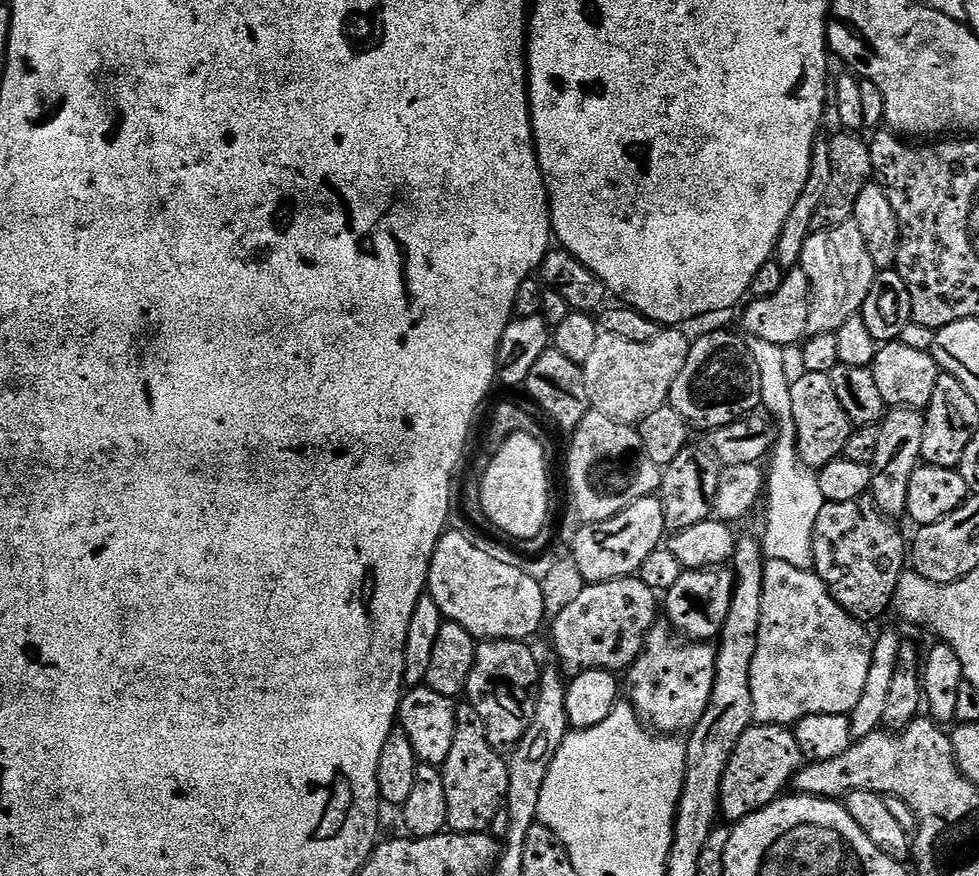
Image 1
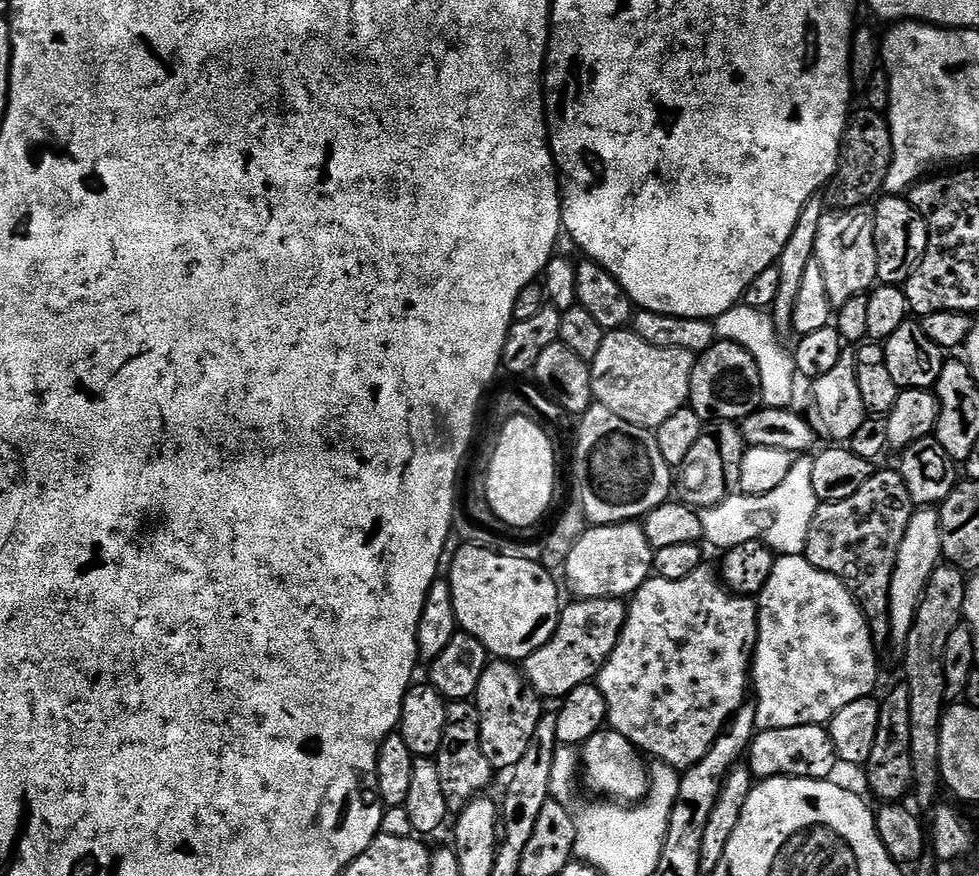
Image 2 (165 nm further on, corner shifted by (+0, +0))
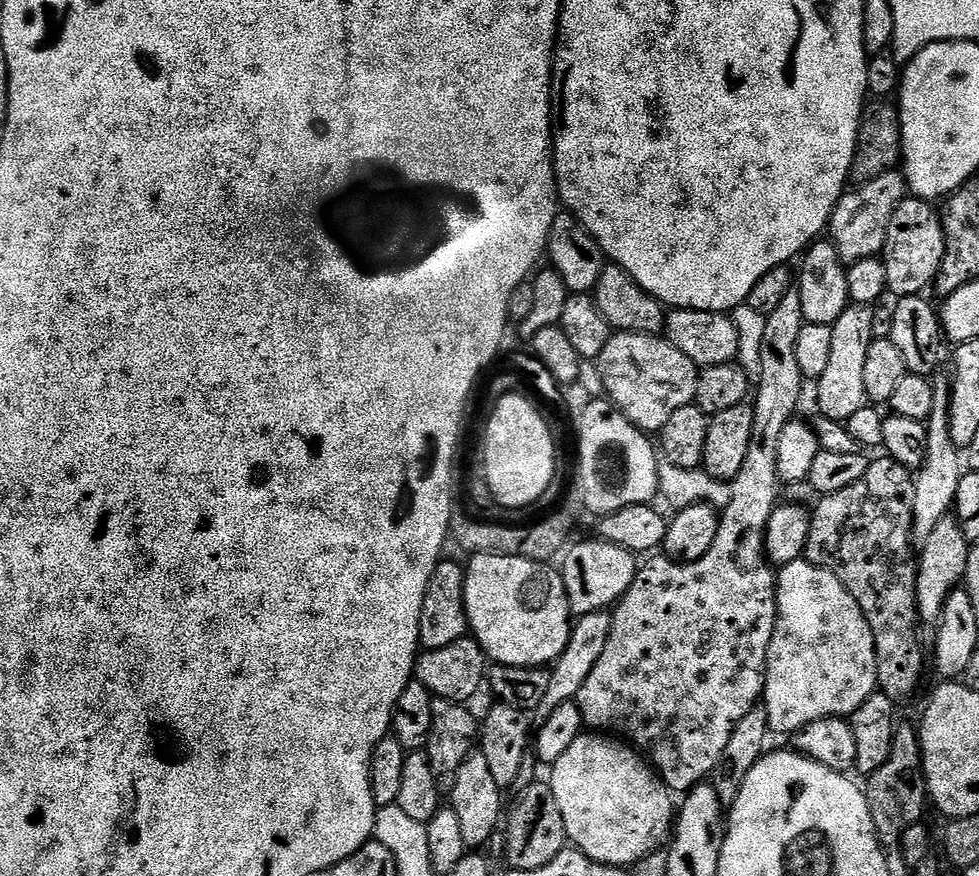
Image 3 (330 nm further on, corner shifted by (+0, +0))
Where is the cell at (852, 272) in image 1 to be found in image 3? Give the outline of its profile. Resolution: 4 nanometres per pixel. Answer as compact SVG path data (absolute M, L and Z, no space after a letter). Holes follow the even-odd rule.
M893 170L882 174L882 178L874 178L868 184L862 184L845 191L832 211L832 219L826 229L832 245L838 250L845 265L859 260L870 260L879 257L884 251L884 243L888 237L890 218L894 210L909 195L908 186L904 182L904 173Z

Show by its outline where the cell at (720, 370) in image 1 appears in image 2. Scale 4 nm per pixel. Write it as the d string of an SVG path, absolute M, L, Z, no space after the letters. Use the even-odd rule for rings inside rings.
M717 340L696 356L688 404L705 422L739 422L761 407L758 364L742 345Z

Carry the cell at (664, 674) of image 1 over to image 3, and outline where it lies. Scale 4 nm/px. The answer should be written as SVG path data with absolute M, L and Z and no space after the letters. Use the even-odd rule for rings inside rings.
M796 290L786 294L786 299L774 309L774 314L766 316L766 331L762 338L762 354L760 355L758 373L760 381L757 384L755 381L754 384L754 407L756 410L754 434L750 434L750 450L746 450L742 470L738 470L738 474L730 481L732 486L730 502L720 512L718 538L714 538L714 546L710 546L710 550L706 550L706 554L702 554L702 558L698 558L698 562L693 564L675 564L667 556L656 554L645 559L648 561L645 564L643 561L637 567L636 577L630 590L626 590L626 594L618 601L612 612L610 638L606 638L606 650L602 650L602 658L598 658L594 670L590 670L590 678L586 678L585 684L578 690L574 701L584 719L585 729L599 730L604 734L615 734L617 737L623 738L652 765L656 775L663 780L669 793L672 794L677 794L676 792L687 794L692 788L705 783L711 777L714 766L718 766L718 758L722 758L722 750L726 750L726 746L730 742L730 734L734 734L734 726L738 726L738 722L742 722L745 714L750 714L750 710L761 703L764 695L764 667L768 661L770 638L774 638L774 622L776 621L777 578L773 565L768 562L768 555L764 553L764 535L766 526L770 522L770 514L781 499L782 481L778 474L778 438L782 438L782 429L797 415L796 407L799 406L800 395L803 394L804 387L806 387L802 370L798 370L798 358L794 351L794 346L798 346L798 333L801 332L805 322L802 314L802 298L799 291Z

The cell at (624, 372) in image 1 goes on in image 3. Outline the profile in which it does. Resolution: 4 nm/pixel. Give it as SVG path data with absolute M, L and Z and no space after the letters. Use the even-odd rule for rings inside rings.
M616 332L610 342L606 342L598 367L607 399L645 434L659 433L666 422L670 422L674 410L682 410L682 406L695 401L697 366L663 335Z

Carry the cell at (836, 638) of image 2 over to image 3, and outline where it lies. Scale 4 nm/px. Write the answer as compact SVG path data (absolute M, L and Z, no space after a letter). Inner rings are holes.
M803 558L779 569L776 578L776 621L774 638L770 638L768 661L764 667L764 695L768 727L773 733L794 734L810 722L827 716L851 717L870 698L876 686L876 647L870 622L858 610L858 602L850 598L846 586L830 574Z

